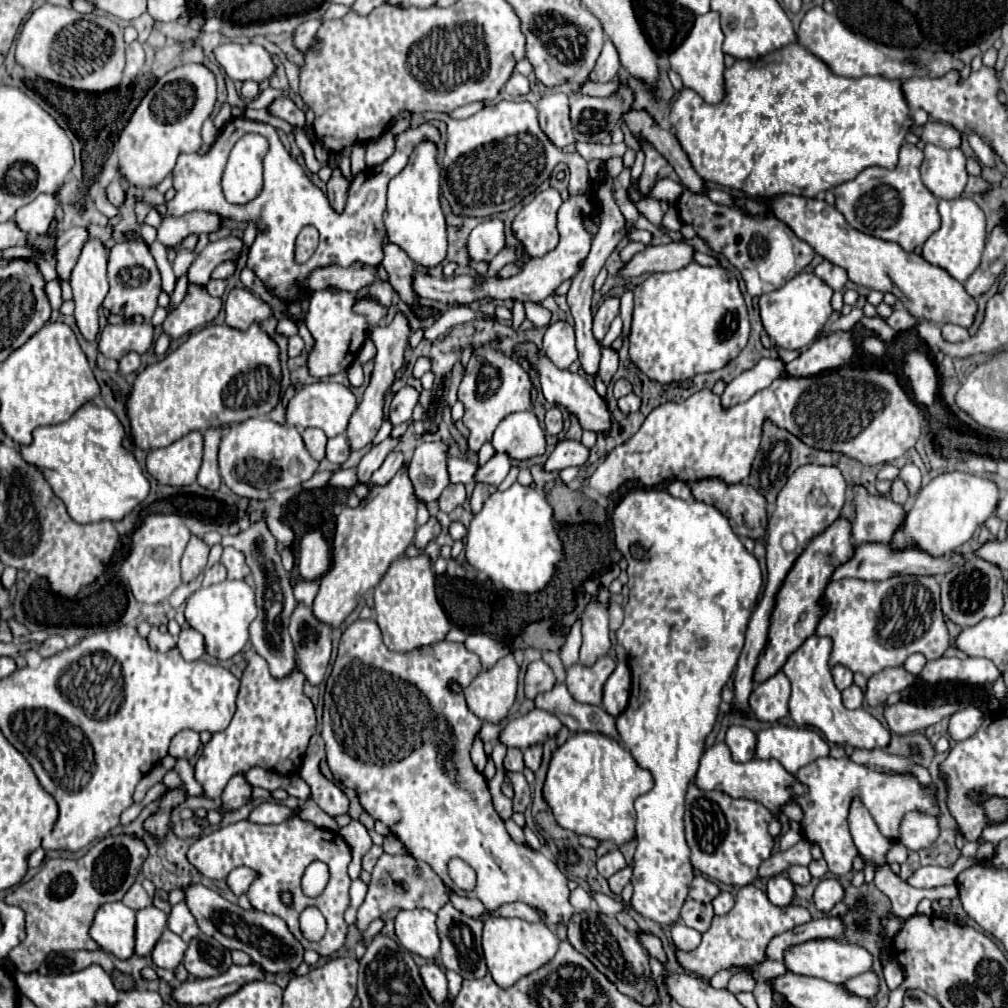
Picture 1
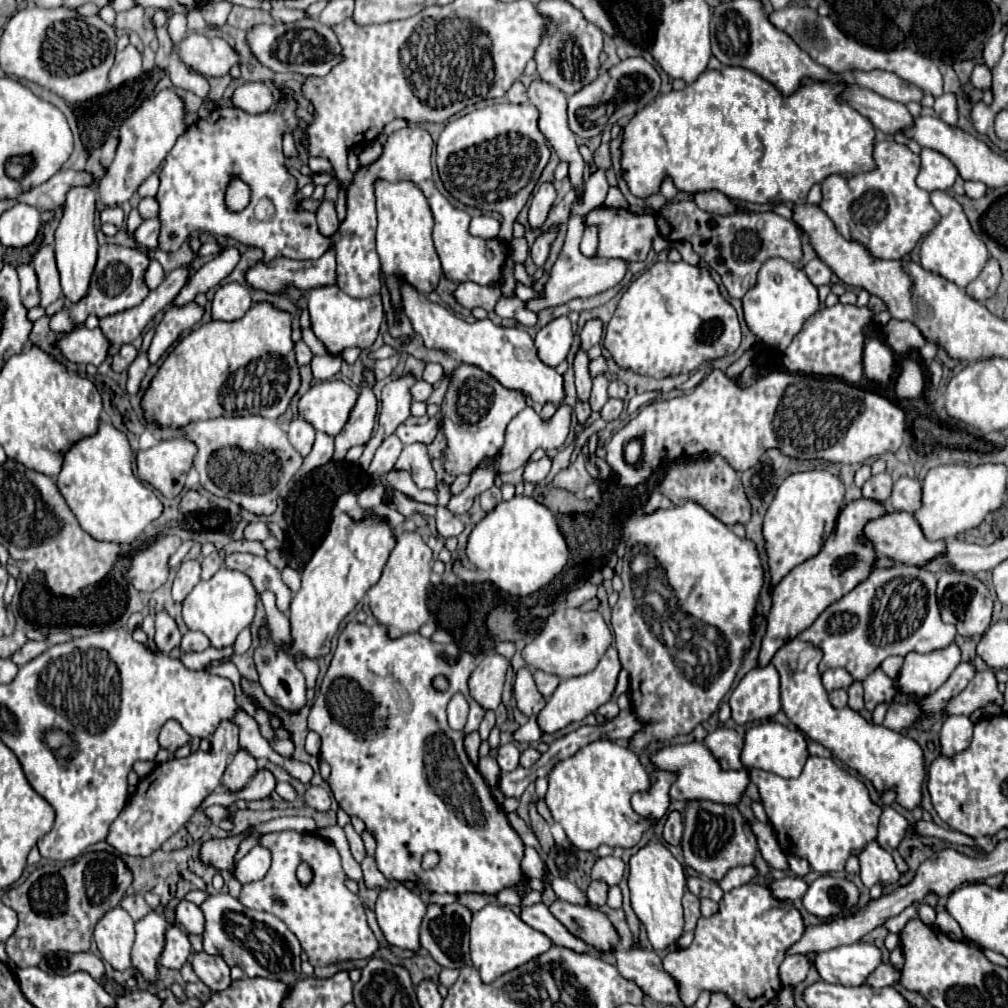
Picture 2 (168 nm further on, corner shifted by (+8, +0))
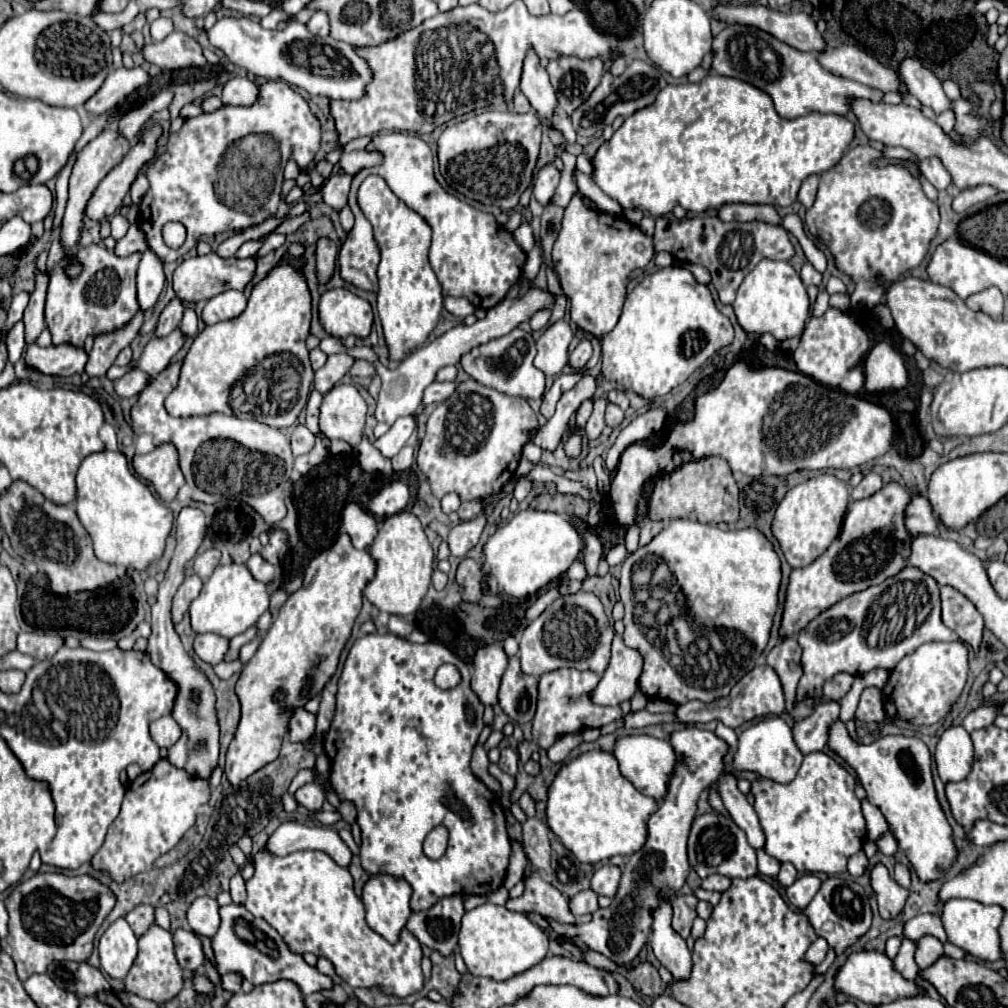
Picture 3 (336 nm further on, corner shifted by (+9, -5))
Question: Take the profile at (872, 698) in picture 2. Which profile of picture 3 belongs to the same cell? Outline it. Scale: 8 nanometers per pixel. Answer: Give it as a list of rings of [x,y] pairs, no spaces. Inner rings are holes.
[[[865,687],[859,699],[859,707],[855,711],[855,719],[861,723],[873,723],[873,721],[883,721],[885,711],[883,711],[883,695],[877,687]]]

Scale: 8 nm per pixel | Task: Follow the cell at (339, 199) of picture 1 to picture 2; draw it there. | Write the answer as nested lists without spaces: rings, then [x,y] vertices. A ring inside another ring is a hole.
[[[322,200],[316,216],[318,216],[318,228],[322,234],[330,236],[338,230],[338,214],[336,214],[336,204],[332,200]]]

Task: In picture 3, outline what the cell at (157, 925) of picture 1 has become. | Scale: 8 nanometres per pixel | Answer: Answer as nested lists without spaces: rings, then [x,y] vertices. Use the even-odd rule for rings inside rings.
[[[153,925],[145,935],[139,937],[139,955],[125,977],[125,989],[155,1003],[167,1003],[179,995],[179,991],[183,989],[183,981],[185,975],[175,957],[171,933],[161,929],[159,925]]]

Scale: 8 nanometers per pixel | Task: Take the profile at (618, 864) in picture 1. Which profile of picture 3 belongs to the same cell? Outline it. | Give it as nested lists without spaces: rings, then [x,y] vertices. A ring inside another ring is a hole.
[[[603,865],[599,871],[595,871],[595,875],[591,879],[591,889],[597,895],[615,897],[619,879],[621,879],[621,869],[619,867],[615,867],[615,865]]]

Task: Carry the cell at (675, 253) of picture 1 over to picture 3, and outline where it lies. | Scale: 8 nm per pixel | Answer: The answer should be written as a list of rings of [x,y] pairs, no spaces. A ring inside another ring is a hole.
[[[531,289],[527,295],[523,295],[521,299],[503,299],[499,305],[495,305],[493,309],[487,311],[487,315],[483,319],[479,319],[475,325],[457,325],[449,331],[445,331],[441,337],[437,337],[435,341],[415,349],[399,367],[395,369],[387,369],[383,367],[381,363],[377,363],[377,357],[373,355],[371,349],[361,349],[361,353],[357,353],[355,357],[359,359],[369,359],[375,363],[377,367],[377,373],[383,381],[383,387],[379,391],[379,397],[377,397],[377,409],[375,409],[375,417],[377,421],[385,421],[387,425],[393,425],[399,417],[403,415],[413,415],[417,411],[417,407],[421,405],[421,397],[423,397],[423,391],[435,381],[437,377],[437,371],[445,365],[457,365],[459,359],[469,353],[473,347],[477,345],[483,345],[491,339],[497,339],[497,337],[503,337],[507,335],[511,329],[515,329],[517,325],[521,325],[523,321],[531,319],[533,313],[537,309],[543,309],[543,307],[553,307],[553,297],[547,293],[547,291],[539,291],[539,289]]]

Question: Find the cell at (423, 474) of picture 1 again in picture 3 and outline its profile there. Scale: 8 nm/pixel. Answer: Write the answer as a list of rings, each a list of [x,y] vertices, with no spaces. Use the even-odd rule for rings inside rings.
[[[405,445],[395,457],[391,457],[391,463],[393,463],[393,471],[407,471],[411,465],[413,465],[415,457],[413,457],[413,447]]]

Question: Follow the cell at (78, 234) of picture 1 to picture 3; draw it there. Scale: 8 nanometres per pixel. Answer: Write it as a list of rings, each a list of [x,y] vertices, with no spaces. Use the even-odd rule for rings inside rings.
[[[37,271],[37,287],[29,297],[29,305],[23,313],[23,323],[25,323],[25,343],[35,343],[41,331],[45,329],[45,317],[43,317],[43,307],[45,307],[45,291],[47,291],[47,273]]]

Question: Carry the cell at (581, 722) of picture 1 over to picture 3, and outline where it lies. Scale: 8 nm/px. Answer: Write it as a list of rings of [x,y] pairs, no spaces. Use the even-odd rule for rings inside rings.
[[[509,657],[509,665],[499,687],[499,705],[503,713],[519,725],[529,723],[535,715],[537,677],[521,673],[519,657]]]

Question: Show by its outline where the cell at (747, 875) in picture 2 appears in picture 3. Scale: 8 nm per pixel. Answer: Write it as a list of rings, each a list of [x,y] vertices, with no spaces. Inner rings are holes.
[[[709,875],[709,877],[707,877],[707,879],[703,879],[703,883],[701,883],[701,887],[703,887],[703,889],[719,891],[719,893],[727,891],[727,889],[729,889],[729,885],[731,885],[731,879],[727,879],[725,875]]]

